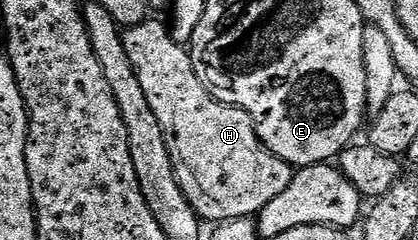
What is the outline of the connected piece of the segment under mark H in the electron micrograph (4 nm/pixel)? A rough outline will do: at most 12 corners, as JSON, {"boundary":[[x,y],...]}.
{"boundary":[[147,19],[122,42],[203,222],[254,217],[295,166]]}

